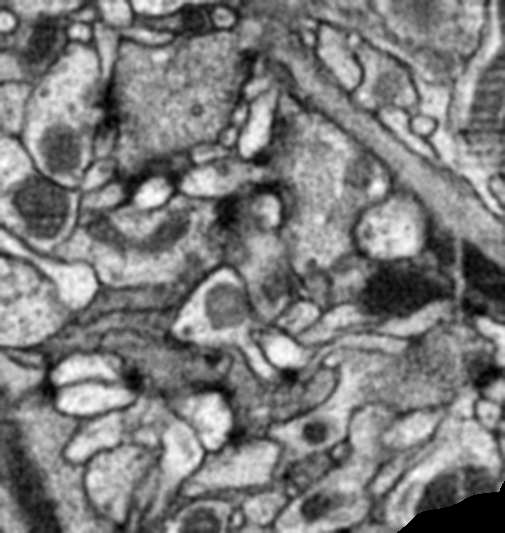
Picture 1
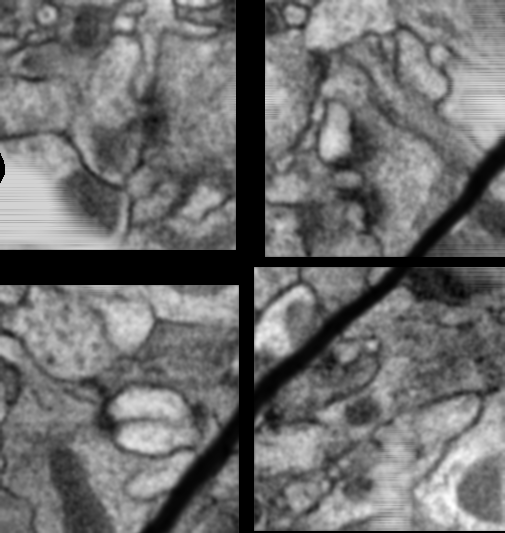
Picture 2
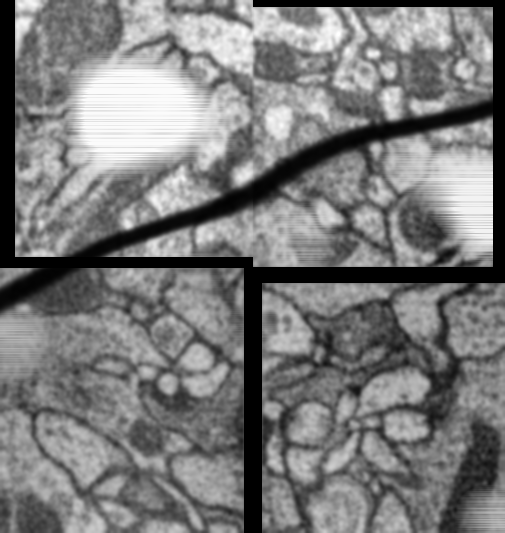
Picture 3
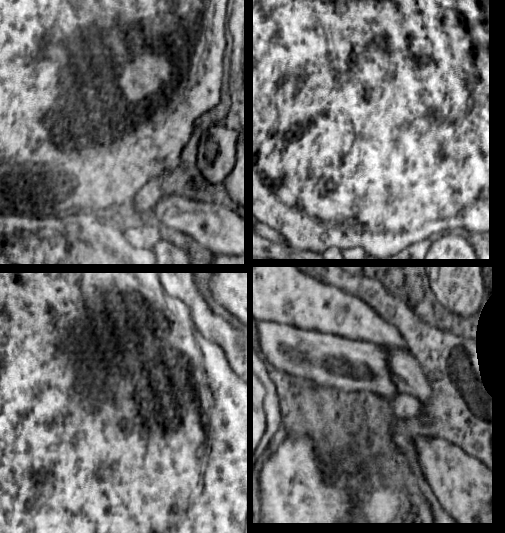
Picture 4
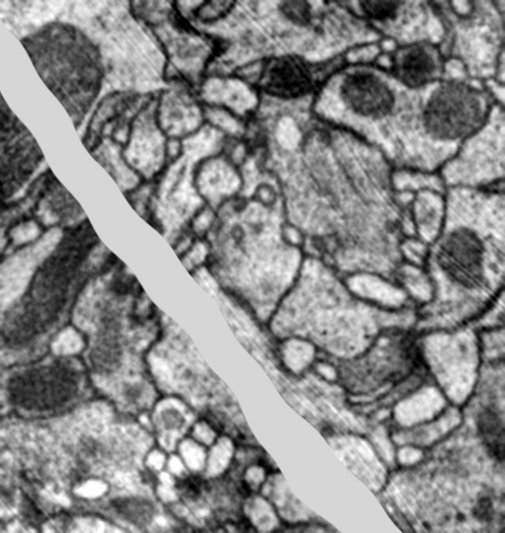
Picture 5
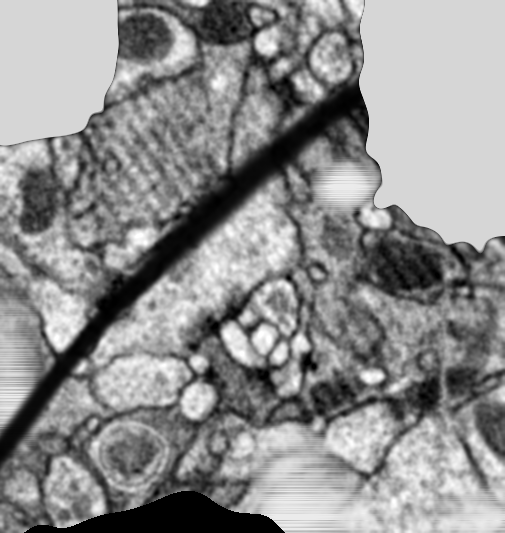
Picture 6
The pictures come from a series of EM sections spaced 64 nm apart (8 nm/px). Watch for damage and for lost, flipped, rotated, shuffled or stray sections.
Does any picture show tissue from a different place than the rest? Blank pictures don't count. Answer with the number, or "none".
4

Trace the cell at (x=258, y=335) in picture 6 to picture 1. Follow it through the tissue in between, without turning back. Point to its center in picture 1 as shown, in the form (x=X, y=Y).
(x=217, y=315)

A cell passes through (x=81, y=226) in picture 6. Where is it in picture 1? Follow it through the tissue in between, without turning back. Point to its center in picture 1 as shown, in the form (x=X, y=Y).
(x=111, y=196)

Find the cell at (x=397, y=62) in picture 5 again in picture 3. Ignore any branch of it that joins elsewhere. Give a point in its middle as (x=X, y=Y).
(x=426, y=74)

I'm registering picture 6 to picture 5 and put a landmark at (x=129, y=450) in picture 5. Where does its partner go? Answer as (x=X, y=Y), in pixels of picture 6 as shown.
(x=326, y=334)

